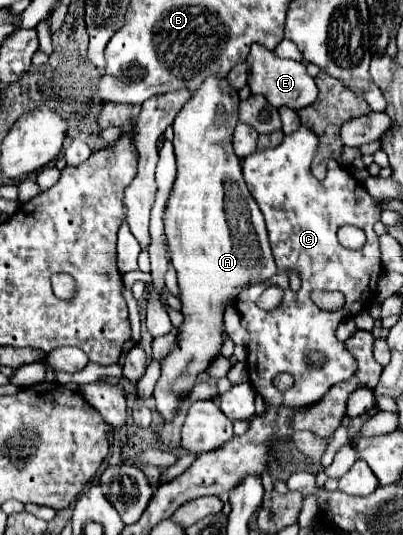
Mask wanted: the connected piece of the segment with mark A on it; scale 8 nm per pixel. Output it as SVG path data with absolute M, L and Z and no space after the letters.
M209 76L205 78L199 88L191 94L183 110L179 110L173 130L173 146L175 146L175 156L177 156L177 178L173 184L173 192L167 204L167 214L165 214L165 236L167 236L167 246L171 250L171 264L177 270L177 280L179 280L179 290L181 290L181 302L183 302L183 316L185 322L179 328L179 338L175 350L171 350L169 356L163 358L161 362L161 376L155 384L155 400L157 400L157 410L165 420L169 420L177 408L179 408L179 396L187 390L191 390L195 378L199 372L205 372L209 362L219 354L221 344L223 344L223 312L225 306L235 302L237 294L261 280L267 280L277 274L277 266L269 248L267 240L267 230L265 230L265 220L263 214L253 200L253 196L247 190L247 184L243 182L241 174L241 162L233 152L231 138L233 130L237 126L237 106L239 106L239 94L237 90L229 84L227 78L219 76Z

